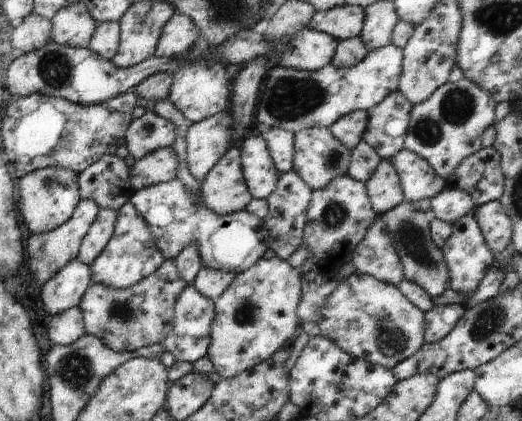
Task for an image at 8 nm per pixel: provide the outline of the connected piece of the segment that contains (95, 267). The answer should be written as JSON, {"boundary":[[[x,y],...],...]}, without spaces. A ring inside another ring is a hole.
{"boundary":[[[131,202],[123,204],[117,212],[113,235],[90,266],[93,284],[124,290],[155,273],[166,259],[157,247],[144,217],[131,205]]]}

